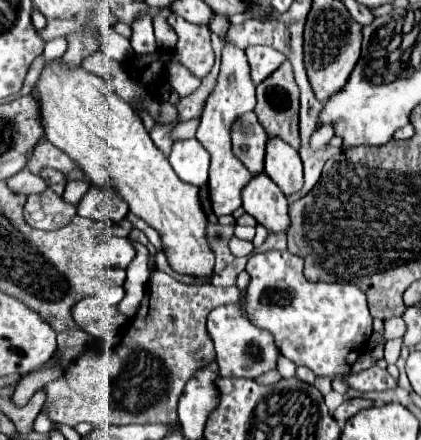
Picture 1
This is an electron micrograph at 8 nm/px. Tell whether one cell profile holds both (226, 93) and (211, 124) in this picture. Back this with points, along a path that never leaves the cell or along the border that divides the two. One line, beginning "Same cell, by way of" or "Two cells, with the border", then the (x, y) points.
Same cell, by way of (208, 111)

